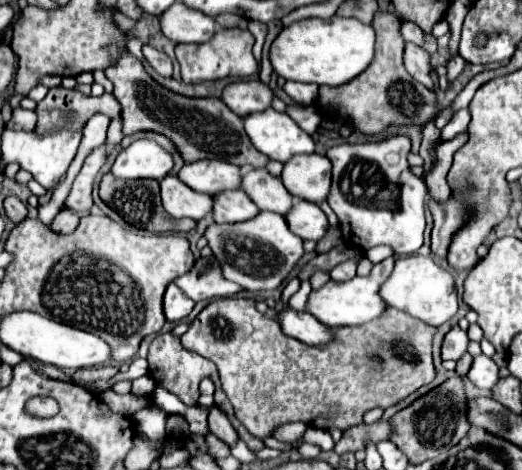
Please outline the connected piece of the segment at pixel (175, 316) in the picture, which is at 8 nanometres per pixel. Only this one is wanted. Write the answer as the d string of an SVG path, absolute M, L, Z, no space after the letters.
M174 282L166 288L164 294L164 314L170 322L180 322L182 318L186 318L192 308L194 308L194 300L190 300Z

